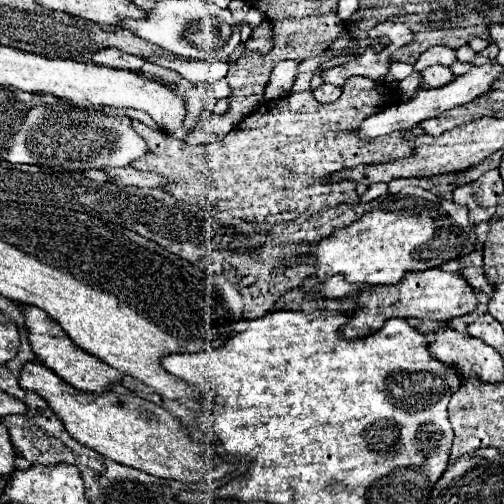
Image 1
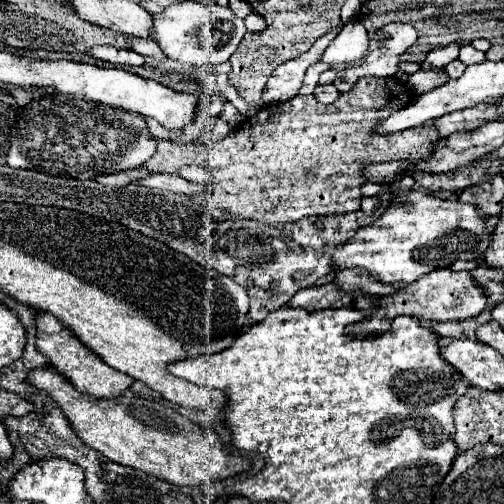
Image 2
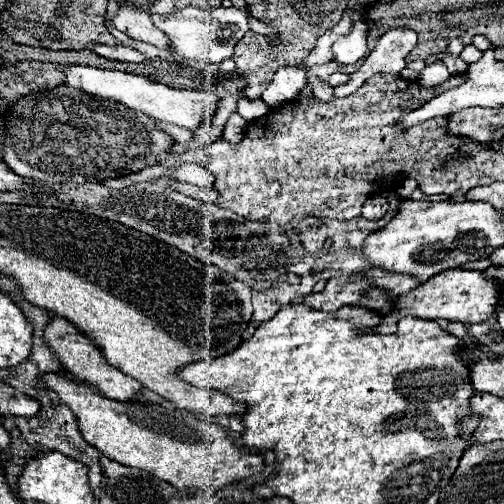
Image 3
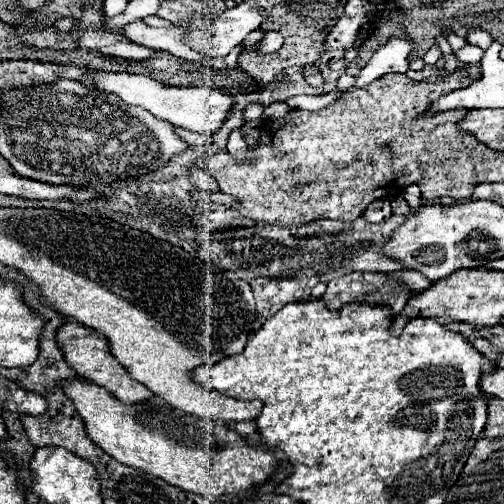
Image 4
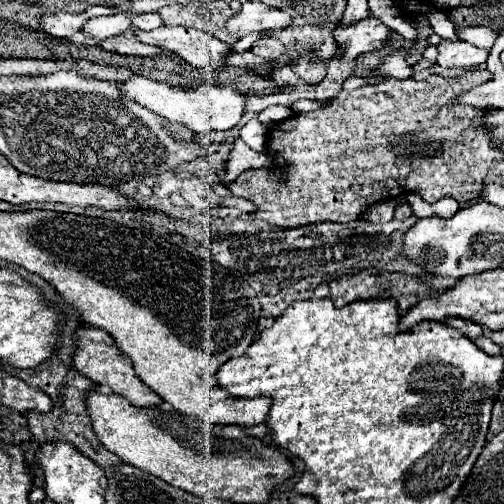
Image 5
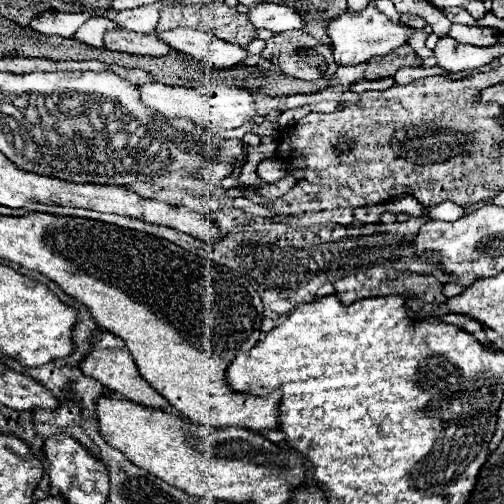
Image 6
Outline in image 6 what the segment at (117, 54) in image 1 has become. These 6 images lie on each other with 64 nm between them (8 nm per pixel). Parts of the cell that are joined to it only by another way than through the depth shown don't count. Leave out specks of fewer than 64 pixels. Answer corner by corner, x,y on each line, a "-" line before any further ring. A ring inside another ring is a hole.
116,30
104,36
104,48
126,52
126,54
140,54
140,56
166,56
170,52
168,44
154,38
154,34
138,34
130,30

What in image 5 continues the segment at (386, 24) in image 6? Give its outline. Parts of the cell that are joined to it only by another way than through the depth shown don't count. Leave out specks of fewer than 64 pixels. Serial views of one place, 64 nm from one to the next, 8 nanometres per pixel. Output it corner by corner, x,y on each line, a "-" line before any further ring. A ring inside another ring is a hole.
372,16
366,20
360,20
360,24
340,26
334,30
336,42
346,46
346,52
342,54
342,60
346,62
356,60
356,56
360,56
362,52
384,48
388,34
390,34
390,28

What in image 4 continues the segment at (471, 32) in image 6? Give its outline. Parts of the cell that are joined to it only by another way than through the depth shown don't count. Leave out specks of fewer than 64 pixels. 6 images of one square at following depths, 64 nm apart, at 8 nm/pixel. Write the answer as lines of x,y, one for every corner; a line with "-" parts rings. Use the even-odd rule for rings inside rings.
474,30
474,32
466,38
466,42
474,44
474,46
478,46
478,48
482,48
482,50
486,50
486,48
492,44
492,38
490,38
490,34
484,34
484,32
480,32
480,30

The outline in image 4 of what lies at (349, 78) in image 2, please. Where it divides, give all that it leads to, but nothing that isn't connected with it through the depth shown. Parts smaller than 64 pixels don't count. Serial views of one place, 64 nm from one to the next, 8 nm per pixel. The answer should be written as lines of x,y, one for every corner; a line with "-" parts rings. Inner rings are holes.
392,36
386,44
382,44
370,62
356,76
356,86
370,84
372,80
390,74
390,72
406,72
408,70
408,54
412,50
412,40
408,36
-
340,90
332,91
323,96
299,95
287,101
291,109
302,109
309,111
320,110
340,98
344,94

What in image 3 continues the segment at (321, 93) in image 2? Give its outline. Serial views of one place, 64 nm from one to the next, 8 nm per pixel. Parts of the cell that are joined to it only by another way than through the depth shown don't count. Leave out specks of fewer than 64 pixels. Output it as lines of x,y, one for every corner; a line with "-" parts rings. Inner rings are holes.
318,84
318,86
314,86
312,90
314,90
314,96
316,96
318,100
322,100
322,102
330,102
330,100
334,98
334,88
328,86
328,84

